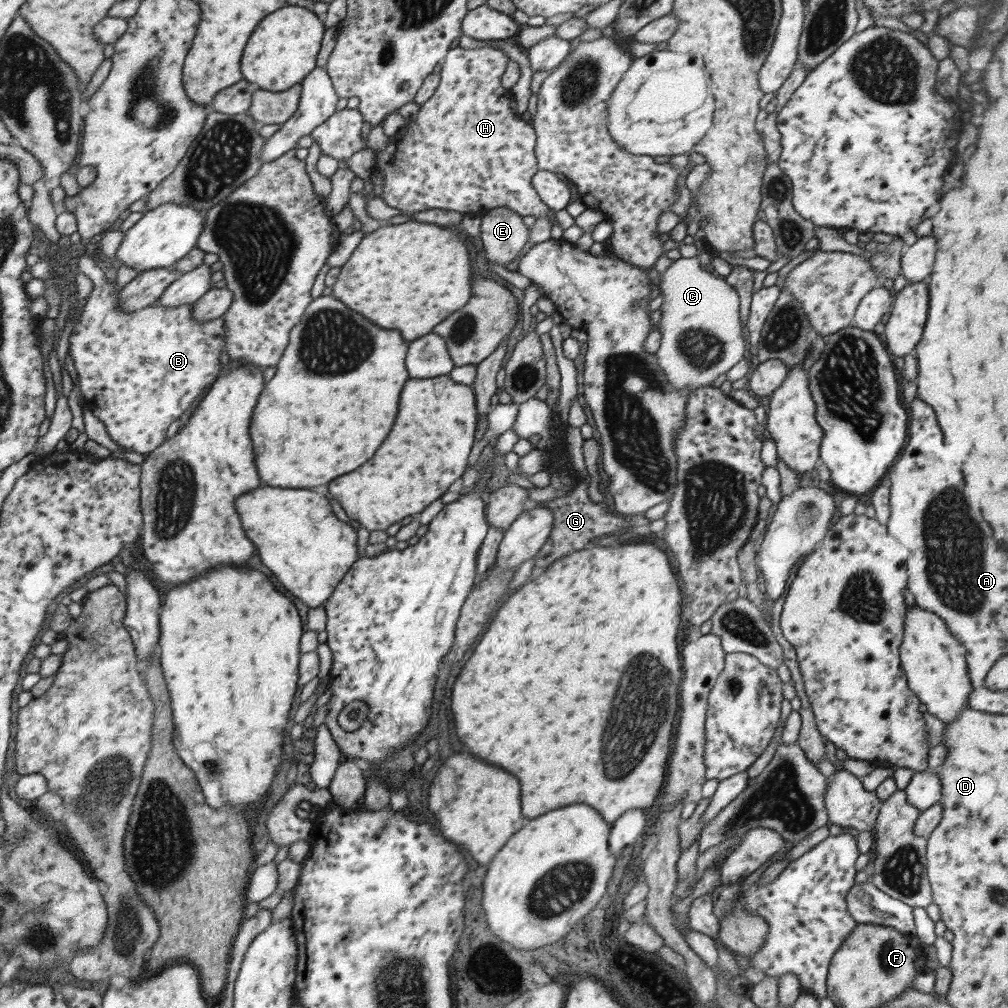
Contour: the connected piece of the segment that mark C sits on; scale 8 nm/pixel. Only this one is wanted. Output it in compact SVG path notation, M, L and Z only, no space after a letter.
M699 257L679 258L672 261L668 269L661 273L658 280L662 306L662 320L657 324L657 330L662 333L659 349L656 352L660 369L666 373L668 382L673 388L700 388L711 386L712 382L726 374L733 366L744 359L746 344L742 337L743 324L739 316L739 295L726 280L702 269L703 261Z

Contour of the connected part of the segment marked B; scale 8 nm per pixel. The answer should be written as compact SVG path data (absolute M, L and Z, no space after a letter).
M89 256L82 262L82 272L93 282L93 291L82 310L69 338L70 355L78 374L85 405L101 420L108 435L118 446L139 453L152 452L166 439L167 430L178 420L198 396L219 378L220 352L224 348L226 329L224 318L198 323L192 318L194 304L164 307L160 302L136 311L123 311L118 305L114 282L106 281L104 272L96 267Z

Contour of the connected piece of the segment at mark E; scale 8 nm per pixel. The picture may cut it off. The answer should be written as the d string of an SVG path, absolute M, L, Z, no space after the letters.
M504 206L496 207L482 217L480 238L486 258L505 267L527 244L529 228L521 214Z

